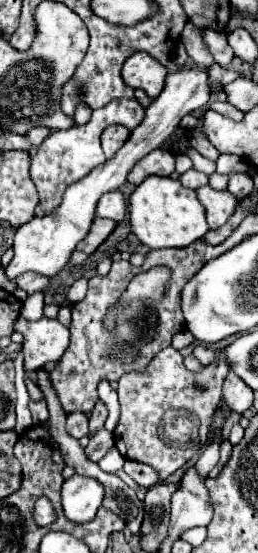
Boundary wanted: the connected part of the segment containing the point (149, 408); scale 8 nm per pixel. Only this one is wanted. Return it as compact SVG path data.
M168 346L156 354L146 372L130 372L118 380L122 416L114 430L114 442L124 458L154 466L164 480L202 450L210 438L212 414L218 408L222 382L228 374L224 350L220 348L216 360L202 372L190 372L182 364L182 354Z

